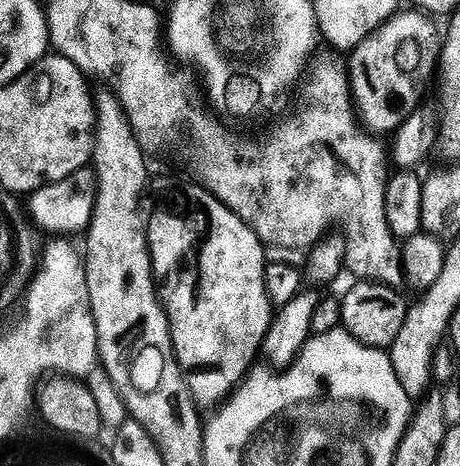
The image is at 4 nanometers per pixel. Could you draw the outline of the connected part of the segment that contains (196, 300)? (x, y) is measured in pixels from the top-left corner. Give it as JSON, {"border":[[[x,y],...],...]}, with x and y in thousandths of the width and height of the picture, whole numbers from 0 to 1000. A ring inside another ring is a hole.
{"border":[[[452,408],[428,416],[417,440],[463,446],[454,498],[426,582],[385,616],[357,624],[354,655],[367,682],[376,762],[402,800],[420,863],[437,876],[470,873],[535,818],[585,710],[589,650],[576,624],[576,528],[539,476],[465,431]]]}

